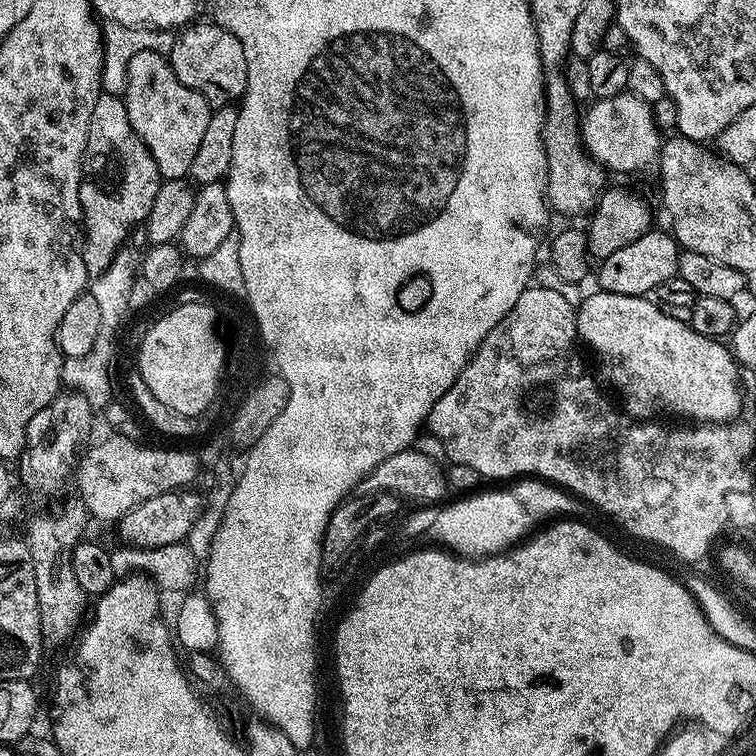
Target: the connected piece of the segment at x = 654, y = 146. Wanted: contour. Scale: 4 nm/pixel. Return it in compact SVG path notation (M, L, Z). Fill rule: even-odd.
M625 90L616 96L596 100L592 106L588 113L583 113L580 139L584 142L584 149L600 163L601 168L609 173L636 172L647 164L657 163L662 129L655 122L651 104Z

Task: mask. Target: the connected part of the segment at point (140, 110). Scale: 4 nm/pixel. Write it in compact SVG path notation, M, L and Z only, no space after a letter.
M139 52L130 60L122 99L130 126L134 126L150 150L161 177L164 180L184 180L213 114L208 100L190 90L190 86L178 82L178 74L174 74L169 57L162 52Z

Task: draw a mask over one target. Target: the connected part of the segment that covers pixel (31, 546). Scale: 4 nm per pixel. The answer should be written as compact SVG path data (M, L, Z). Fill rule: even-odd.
M79 499L65 506L61 512L53 516L40 516L28 524L28 549L34 562L34 578L38 586L38 610L40 611L40 629L44 635L45 645L64 644L77 635L81 627L80 615L85 615L86 597L82 586L74 579L74 570L70 566L70 558L74 546L85 539L84 523L89 523L90 517ZM77 627L77 628L76 628Z

